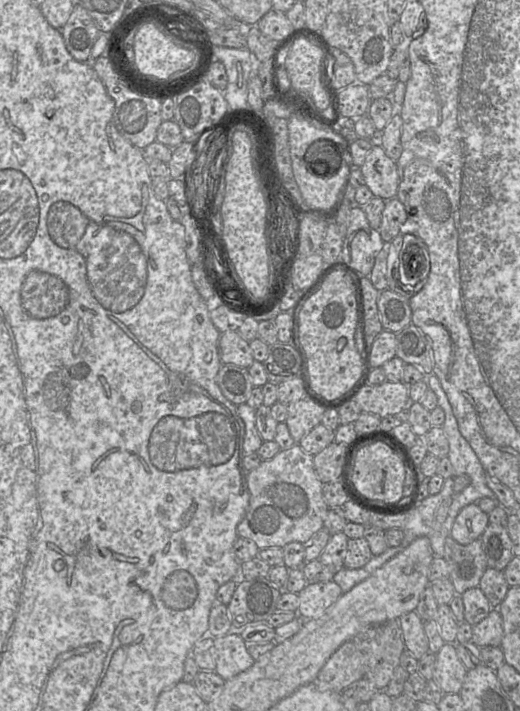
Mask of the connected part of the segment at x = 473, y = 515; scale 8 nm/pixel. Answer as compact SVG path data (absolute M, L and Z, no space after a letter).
M476 503L469 504L457 515L451 529L451 537L461 545L469 544L481 537L488 524L488 514Z

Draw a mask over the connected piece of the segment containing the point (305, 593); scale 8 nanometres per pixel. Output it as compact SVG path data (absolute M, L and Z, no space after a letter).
M334 581L309 582L299 593L298 617L308 620L320 617L343 591Z

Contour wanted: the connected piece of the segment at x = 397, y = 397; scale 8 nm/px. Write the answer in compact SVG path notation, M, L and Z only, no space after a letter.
M391 381L378 385L365 385L354 400L363 412L381 418L393 416L414 403L410 401L407 384Z

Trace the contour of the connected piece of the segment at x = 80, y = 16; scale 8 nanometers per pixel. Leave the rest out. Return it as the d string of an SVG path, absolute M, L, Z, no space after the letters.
M75 2L72 13L61 29L66 49L71 56L82 63L91 63L91 50L100 35L96 23L87 10Z

